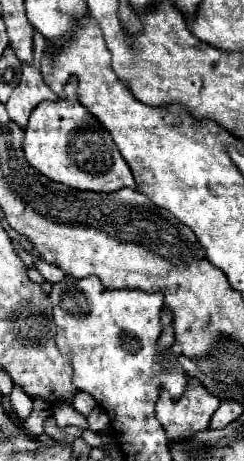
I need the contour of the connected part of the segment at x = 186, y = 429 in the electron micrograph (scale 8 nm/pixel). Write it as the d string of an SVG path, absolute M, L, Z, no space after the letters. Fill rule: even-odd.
M188 376L186 392L178 400L170 400L166 390L160 392L158 400L168 440L188 438L196 430L208 428L214 410L220 406L220 398L210 394L208 388L194 376Z

